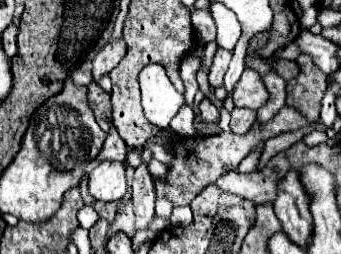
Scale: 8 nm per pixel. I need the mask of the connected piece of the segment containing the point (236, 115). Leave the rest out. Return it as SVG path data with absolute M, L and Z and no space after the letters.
M234 108L232 120L230 120L230 130L232 130L234 134L238 134L238 136L244 136L244 134L252 128L254 120L256 120L256 112Z

